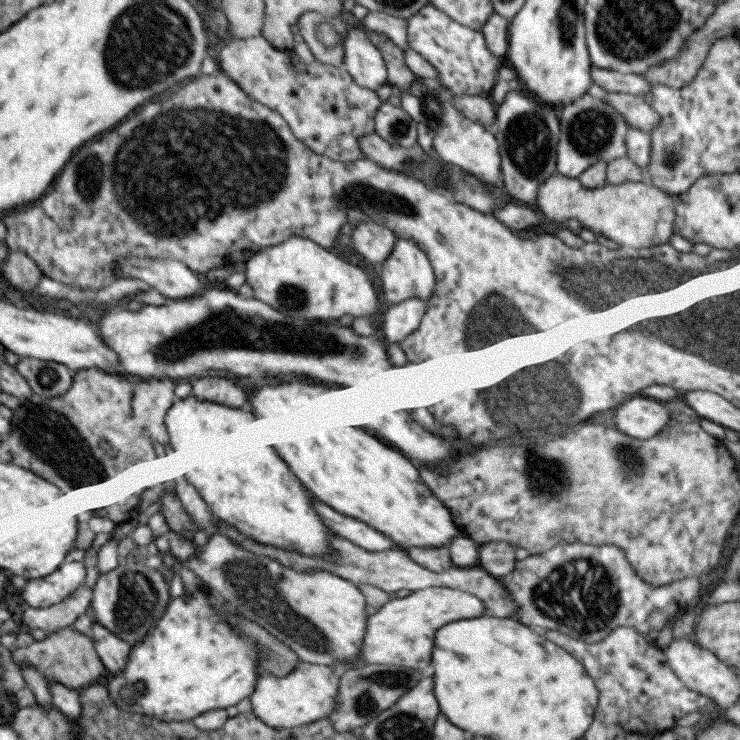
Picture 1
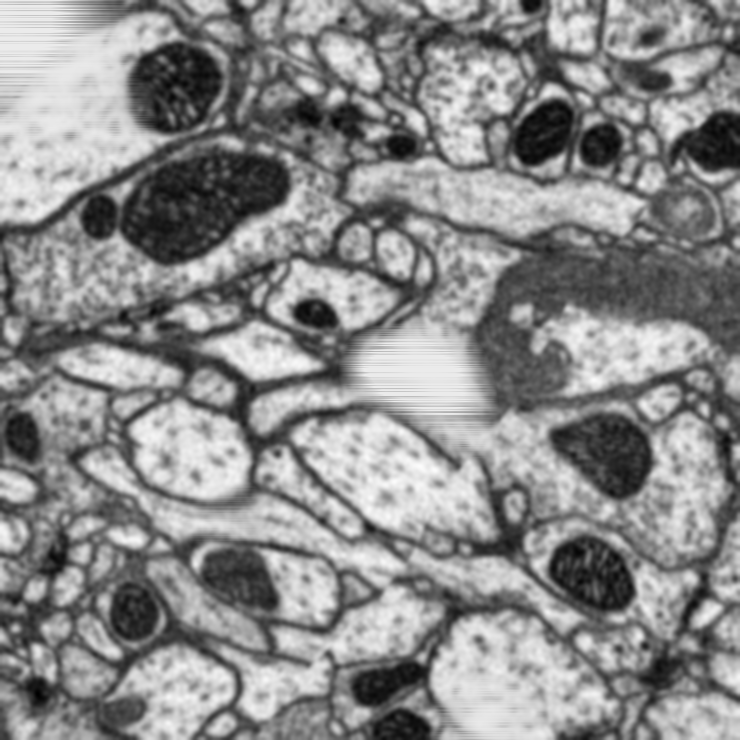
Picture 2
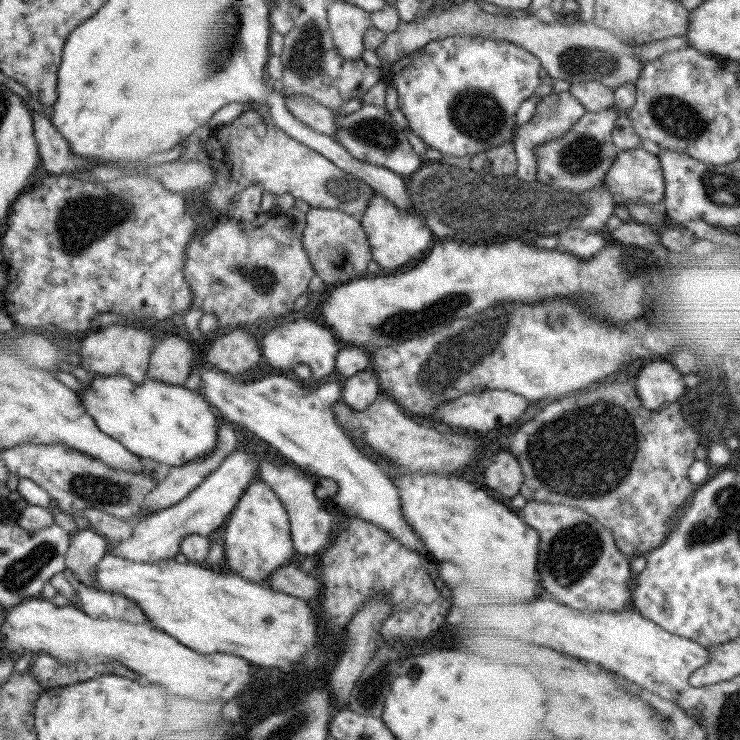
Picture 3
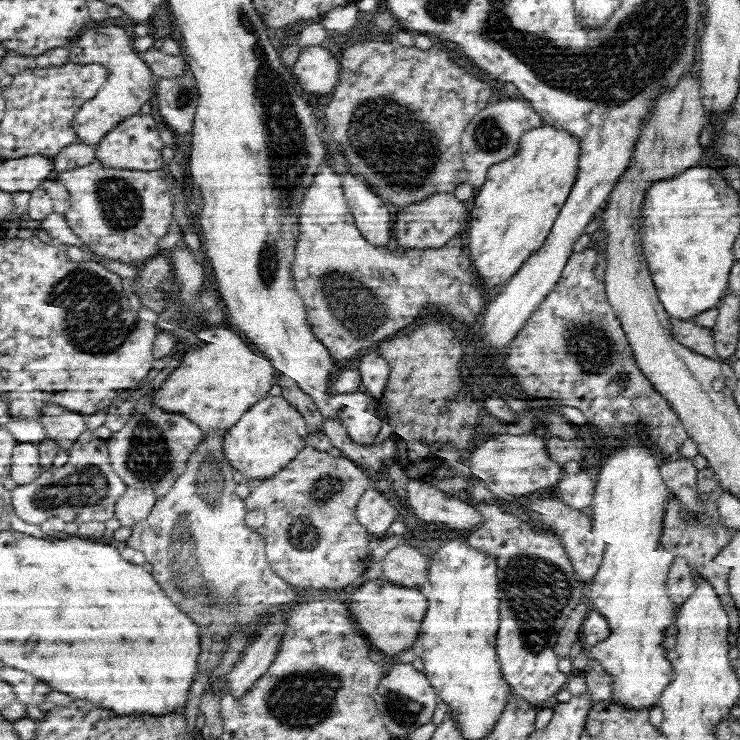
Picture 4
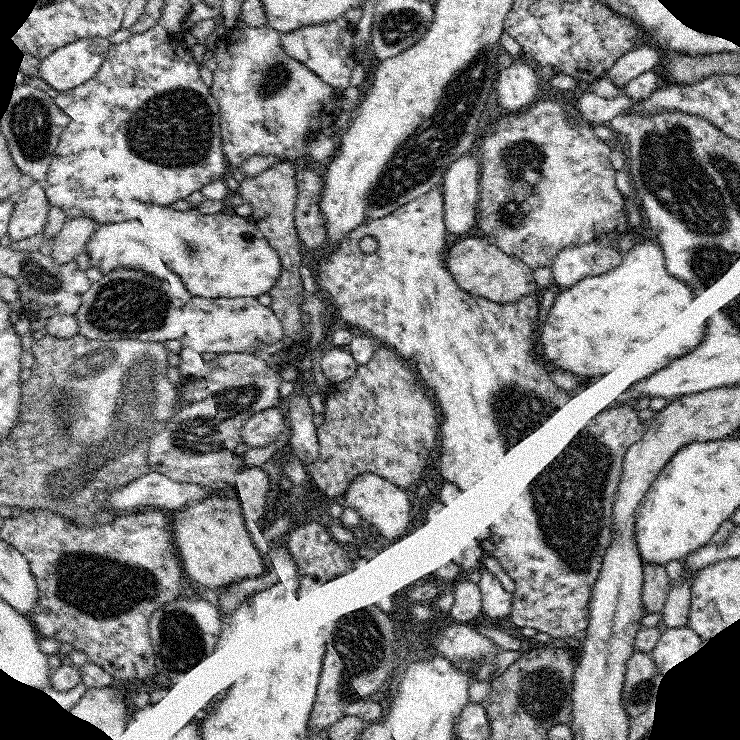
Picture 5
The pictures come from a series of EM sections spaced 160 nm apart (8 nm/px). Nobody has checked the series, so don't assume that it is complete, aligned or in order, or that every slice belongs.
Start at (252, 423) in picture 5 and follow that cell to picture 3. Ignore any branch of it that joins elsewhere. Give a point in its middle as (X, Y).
(238, 351)

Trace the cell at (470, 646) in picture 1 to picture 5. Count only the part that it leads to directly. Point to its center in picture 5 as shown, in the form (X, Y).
(686, 503)

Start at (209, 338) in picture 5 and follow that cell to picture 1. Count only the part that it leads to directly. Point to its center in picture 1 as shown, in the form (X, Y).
(373, 241)

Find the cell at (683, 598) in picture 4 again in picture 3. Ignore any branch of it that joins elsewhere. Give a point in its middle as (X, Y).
(101, 606)

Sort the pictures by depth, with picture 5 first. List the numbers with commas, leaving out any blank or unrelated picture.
5, 4, 3, 2, 1

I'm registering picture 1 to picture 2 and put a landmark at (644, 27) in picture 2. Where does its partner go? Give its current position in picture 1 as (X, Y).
(628, 15)

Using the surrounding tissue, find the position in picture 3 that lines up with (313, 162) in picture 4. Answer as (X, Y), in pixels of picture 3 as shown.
(580, 358)

